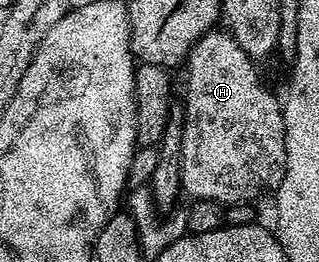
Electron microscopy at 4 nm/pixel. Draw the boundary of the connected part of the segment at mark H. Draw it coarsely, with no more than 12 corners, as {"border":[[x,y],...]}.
{"border":[[214,27],[189,52],[181,187],[256,202],[287,167],[282,102]]}

